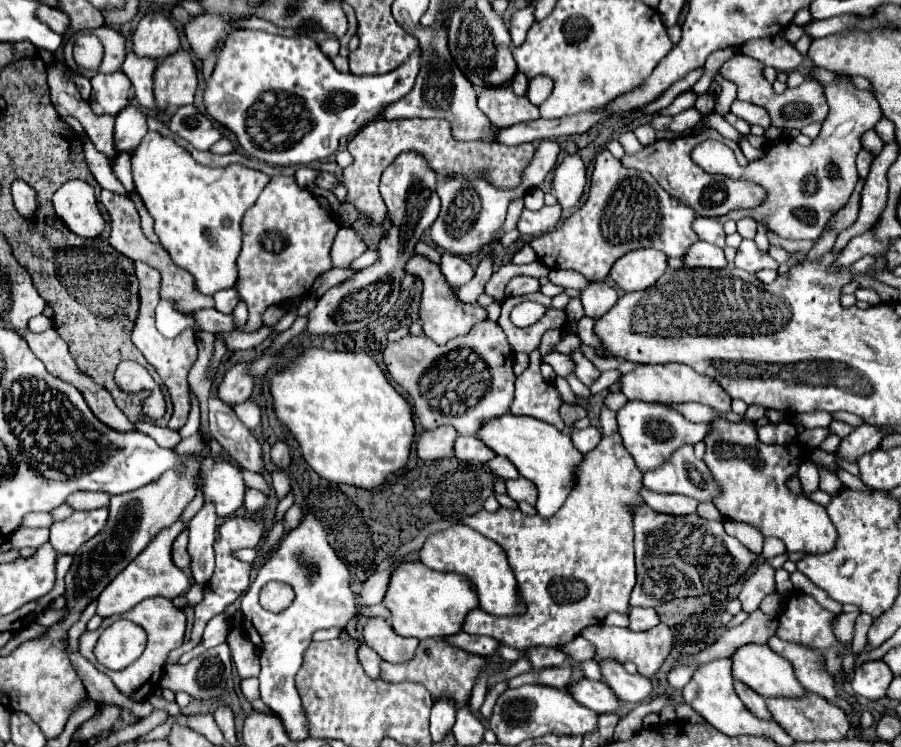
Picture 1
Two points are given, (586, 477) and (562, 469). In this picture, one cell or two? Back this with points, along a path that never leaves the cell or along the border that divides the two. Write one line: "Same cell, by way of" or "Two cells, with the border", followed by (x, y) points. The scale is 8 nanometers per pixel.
Two cells, with the border (538, 513), (543, 518), (551, 518), (561, 509), (561, 506), (564, 506), (565, 500), (576, 483), (575, 469), (580, 465), (583, 454)

